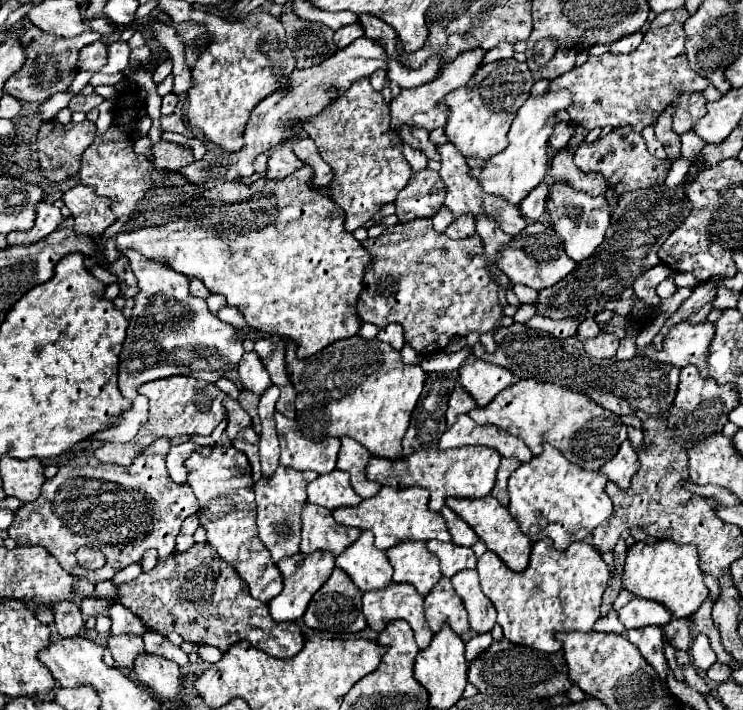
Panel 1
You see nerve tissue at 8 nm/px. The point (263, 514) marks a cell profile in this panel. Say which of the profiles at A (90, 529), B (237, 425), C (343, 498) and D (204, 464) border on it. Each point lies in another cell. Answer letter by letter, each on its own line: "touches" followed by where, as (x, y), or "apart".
A: apart
B: apart
C: touches (307, 485)
D: touches (257, 526)

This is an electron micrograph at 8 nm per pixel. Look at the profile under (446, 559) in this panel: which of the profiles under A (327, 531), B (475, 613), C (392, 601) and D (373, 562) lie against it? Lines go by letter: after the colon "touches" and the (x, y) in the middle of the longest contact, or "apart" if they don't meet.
A: apart
B: touches (462, 570)
C: apart
D: apart

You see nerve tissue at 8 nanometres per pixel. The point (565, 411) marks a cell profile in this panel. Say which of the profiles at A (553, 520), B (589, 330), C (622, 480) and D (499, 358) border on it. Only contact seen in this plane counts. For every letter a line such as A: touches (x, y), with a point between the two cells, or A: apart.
A: touches (564, 457)
B: apart
C: touches (613, 455)
D: touches (552, 383)

